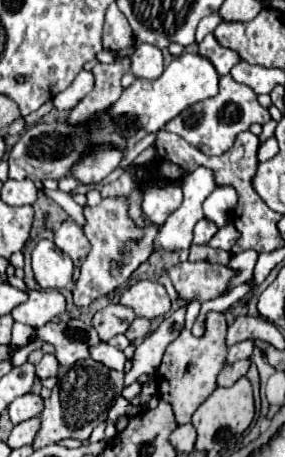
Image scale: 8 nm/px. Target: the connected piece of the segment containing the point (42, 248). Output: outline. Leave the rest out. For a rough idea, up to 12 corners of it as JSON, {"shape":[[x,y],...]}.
{"shape":[[41,239],[31,257],[43,289],[71,283],[73,261]]}

